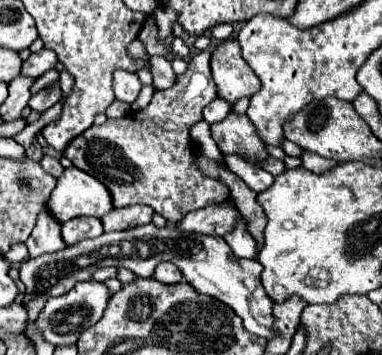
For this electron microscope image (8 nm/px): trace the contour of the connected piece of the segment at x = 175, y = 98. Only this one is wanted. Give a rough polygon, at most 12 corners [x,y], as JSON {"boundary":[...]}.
{"boundary":[[210,51],[146,109],[66,147],[114,207],[166,221],[226,203],[190,127],[216,99]]}

